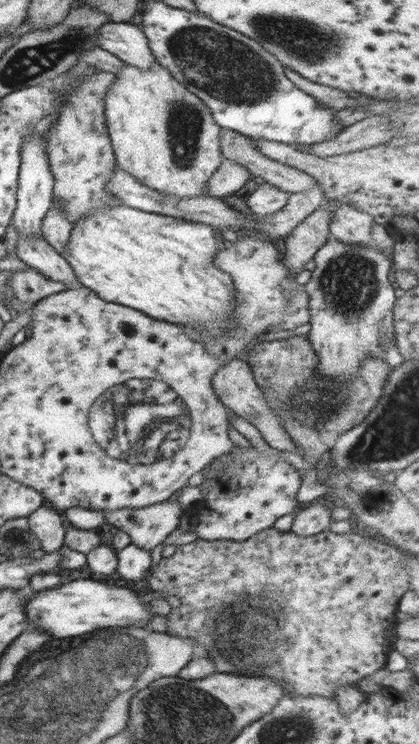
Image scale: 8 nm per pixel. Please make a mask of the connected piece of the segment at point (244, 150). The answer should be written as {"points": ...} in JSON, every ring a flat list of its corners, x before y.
{"points":[[220,129,219,149,225,160,246,167,254,179,269,183,288,194,306,192,318,186,314,177,296,168,288,168,280,162,270,160,256,148,251,137,232,129]]}

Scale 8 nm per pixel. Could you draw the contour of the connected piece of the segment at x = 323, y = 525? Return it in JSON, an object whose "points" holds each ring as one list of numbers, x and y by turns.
{"points":[[330,502,301,508,293,519,291,530,298,536,312,536,329,528,332,520]]}

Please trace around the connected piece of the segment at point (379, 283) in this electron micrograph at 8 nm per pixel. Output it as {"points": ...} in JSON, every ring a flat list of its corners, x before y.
{"points":[[327,237,325,244,313,256,316,268,311,279,303,285,308,297,308,312,311,329,306,337,319,356,317,371,325,377,340,379,342,382,359,377,362,360,368,356,382,353,380,348,396,350,394,328,395,289,388,276,392,258,389,252,377,250,374,246,348,246,344,242]]}

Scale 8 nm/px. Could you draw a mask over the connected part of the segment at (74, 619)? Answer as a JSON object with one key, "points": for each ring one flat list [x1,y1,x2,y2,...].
{"points":[[75,579,54,588,45,588,40,592,29,591,27,596,30,598,26,604,28,620,56,638,80,636,98,628,147,628,147,622,155,615,151,611,151,604,144,602,136,592,102,583,101,580]]}

